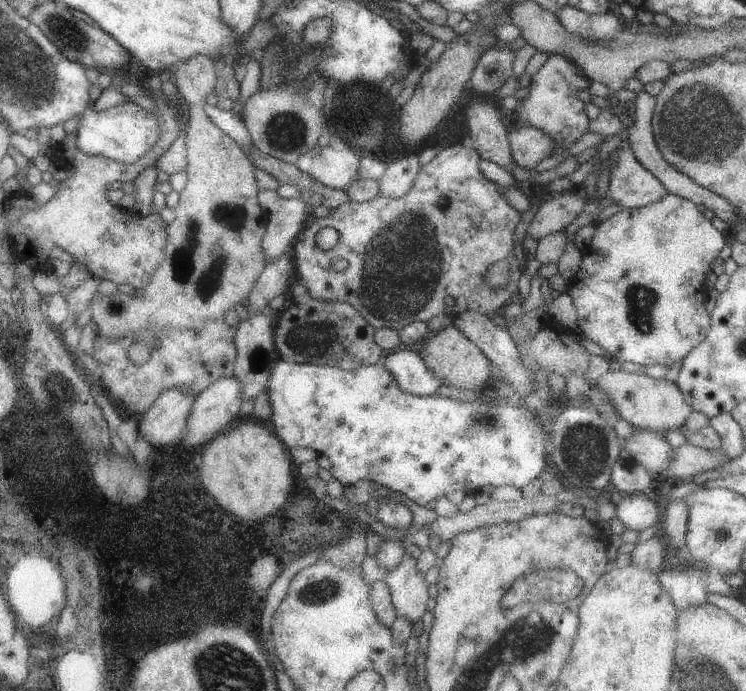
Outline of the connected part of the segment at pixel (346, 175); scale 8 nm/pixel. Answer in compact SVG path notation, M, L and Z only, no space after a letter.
M319 147L303 154L295 164L303 173L333 189L347 190L357 179L359 158L354 149L335 150L331 147Z

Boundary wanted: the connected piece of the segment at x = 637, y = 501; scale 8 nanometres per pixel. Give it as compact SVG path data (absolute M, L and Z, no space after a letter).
M640 493L625 494L615 502L615 517L626 529L641 531L655 526L659 516L660 508L650 496L640 496Z

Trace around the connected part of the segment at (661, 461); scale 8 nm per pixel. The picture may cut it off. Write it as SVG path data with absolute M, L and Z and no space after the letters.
M633 429L632 434L624 439L624 450L630 458L644 468L656 474L662 473L671 457L672 448L662 434L656 431Z

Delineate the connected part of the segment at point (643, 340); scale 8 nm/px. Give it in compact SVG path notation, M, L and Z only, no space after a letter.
M668 194L663 199L642 208L622 209L607 220L596 223L588 249L583 251L580 268L574 278L570 280L567 290L577 312L579 334L582 338L593 340L598 346L607 350L608 357L618 360L620 363L628 361L642 365L666 365L670 368L673 364L681 362L697 344L704 340L707 330L710 328L711 316L706 312L705 306L709 290L705 286L705 280L708 271L711 270L710 264L720 254L720 250L726 246L726 243L727 238L714 228L711 220L708 220L700 210L699 205L673 194Z

